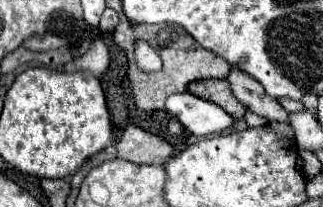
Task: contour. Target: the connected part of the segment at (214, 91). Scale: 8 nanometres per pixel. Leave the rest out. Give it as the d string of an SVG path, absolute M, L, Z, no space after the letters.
M217 78L195 80L187 86L187 90L199 98L205 98L205 100L211 100L211 102L223 106L235 118L243 118L247 112L247 108L233 96L227 80L217 80Z

